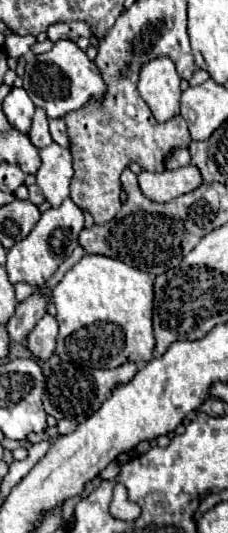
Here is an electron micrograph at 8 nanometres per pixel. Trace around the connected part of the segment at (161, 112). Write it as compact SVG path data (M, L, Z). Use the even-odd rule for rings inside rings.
M155 58L143 66L139 76L139 92L159 122L167 122L179 114L179 74L169 58Z

